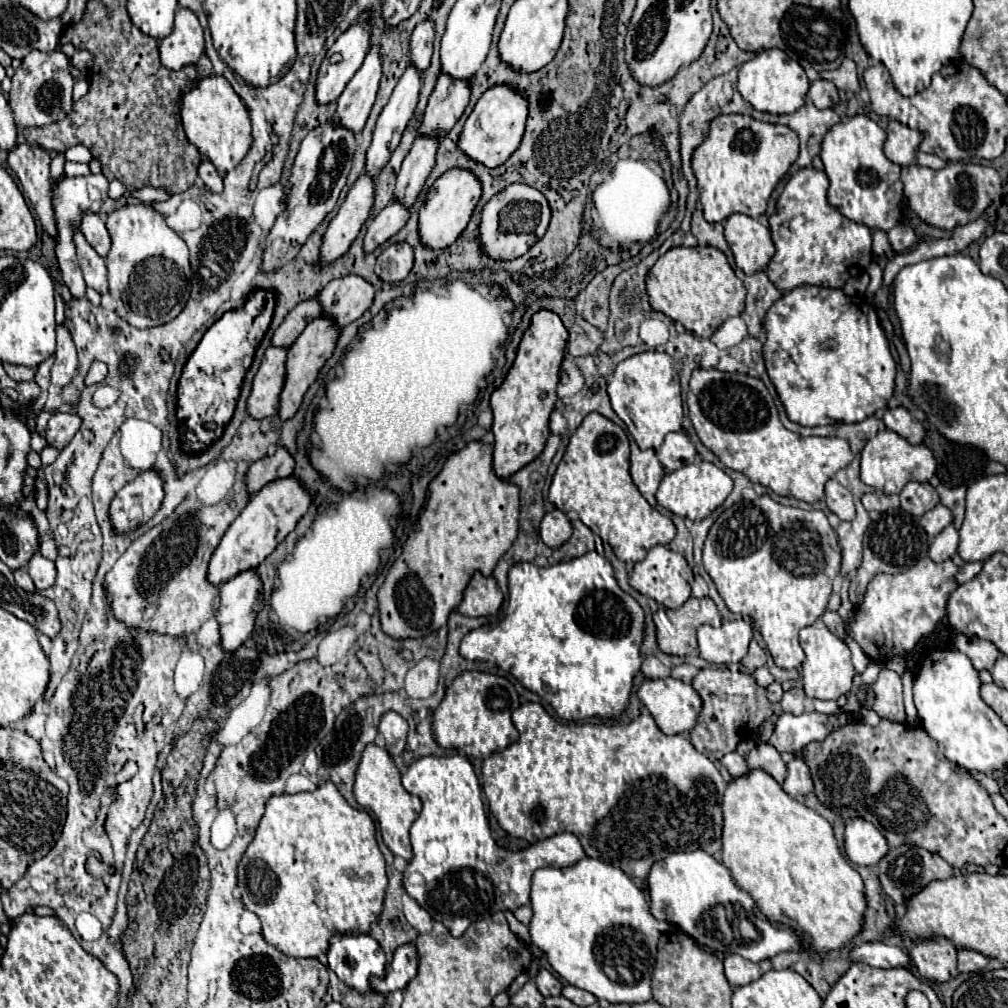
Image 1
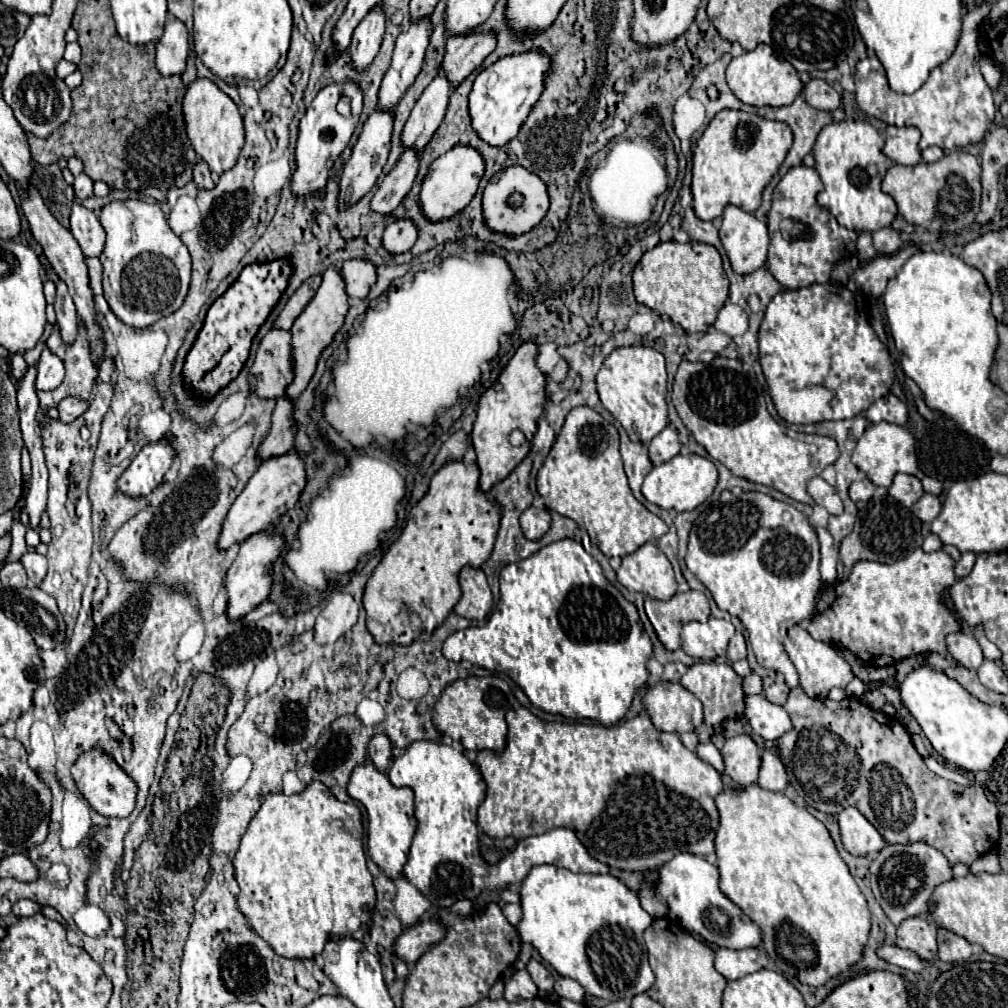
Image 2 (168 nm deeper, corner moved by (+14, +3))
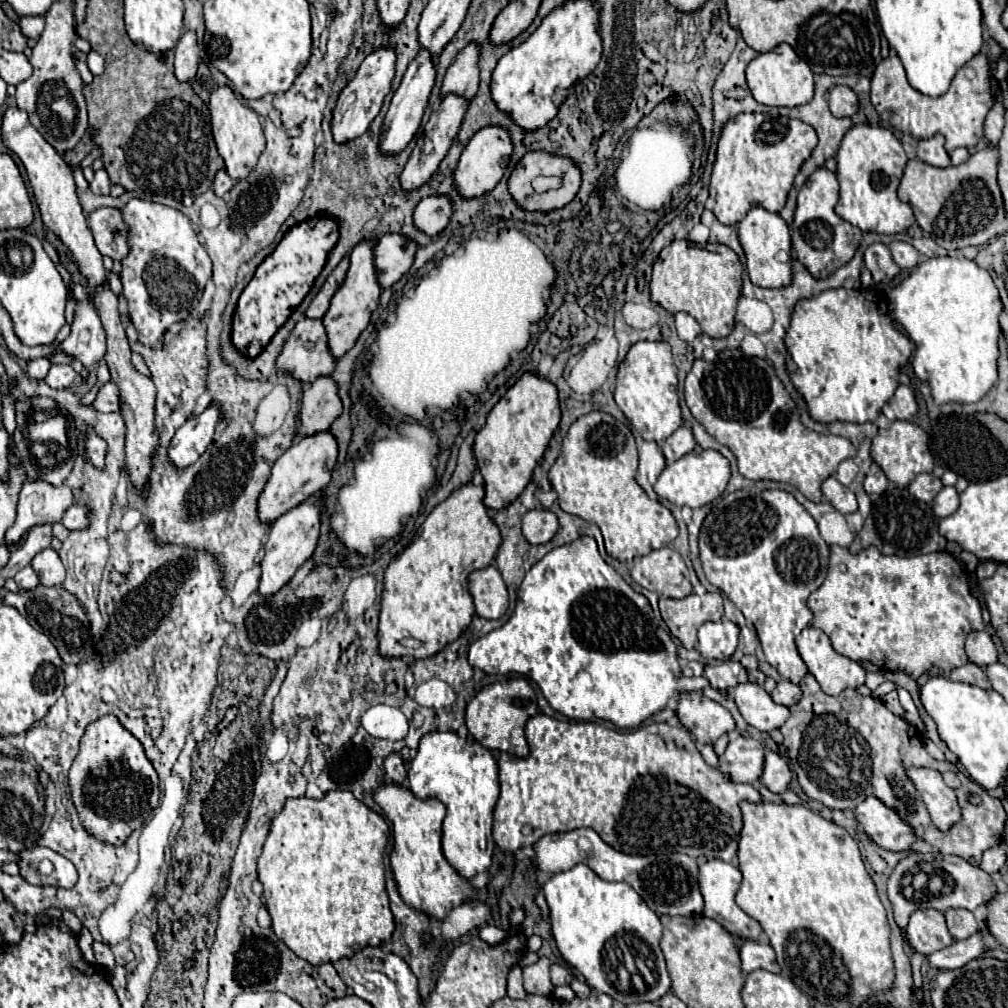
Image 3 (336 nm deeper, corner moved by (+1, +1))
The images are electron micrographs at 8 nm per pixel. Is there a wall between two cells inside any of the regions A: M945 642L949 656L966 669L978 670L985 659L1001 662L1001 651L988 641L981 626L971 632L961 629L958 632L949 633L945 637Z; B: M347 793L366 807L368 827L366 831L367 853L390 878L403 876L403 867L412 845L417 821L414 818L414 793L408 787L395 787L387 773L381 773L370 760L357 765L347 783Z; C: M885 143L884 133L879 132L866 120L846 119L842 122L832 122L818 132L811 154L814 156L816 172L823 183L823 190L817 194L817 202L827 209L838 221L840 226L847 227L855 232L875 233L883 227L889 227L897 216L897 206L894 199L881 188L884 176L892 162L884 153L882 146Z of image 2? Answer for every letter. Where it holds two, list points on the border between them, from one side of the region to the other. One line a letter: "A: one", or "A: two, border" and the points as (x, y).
A: two, border (971, 632), (979, 645), (985, 658)
B: one
C: one

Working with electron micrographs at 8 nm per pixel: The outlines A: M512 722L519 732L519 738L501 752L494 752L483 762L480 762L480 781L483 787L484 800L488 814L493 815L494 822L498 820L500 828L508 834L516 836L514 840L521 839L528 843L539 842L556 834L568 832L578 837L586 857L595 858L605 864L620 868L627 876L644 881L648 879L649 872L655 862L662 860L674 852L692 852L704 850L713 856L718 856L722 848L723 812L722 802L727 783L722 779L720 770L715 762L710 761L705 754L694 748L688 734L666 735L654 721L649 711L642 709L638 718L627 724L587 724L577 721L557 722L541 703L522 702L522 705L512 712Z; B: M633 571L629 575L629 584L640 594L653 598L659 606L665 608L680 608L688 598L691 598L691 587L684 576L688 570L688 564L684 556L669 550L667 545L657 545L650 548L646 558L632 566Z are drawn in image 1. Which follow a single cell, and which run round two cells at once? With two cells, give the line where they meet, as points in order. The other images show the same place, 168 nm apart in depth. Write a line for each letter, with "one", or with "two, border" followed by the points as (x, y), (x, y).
A: one
B: one

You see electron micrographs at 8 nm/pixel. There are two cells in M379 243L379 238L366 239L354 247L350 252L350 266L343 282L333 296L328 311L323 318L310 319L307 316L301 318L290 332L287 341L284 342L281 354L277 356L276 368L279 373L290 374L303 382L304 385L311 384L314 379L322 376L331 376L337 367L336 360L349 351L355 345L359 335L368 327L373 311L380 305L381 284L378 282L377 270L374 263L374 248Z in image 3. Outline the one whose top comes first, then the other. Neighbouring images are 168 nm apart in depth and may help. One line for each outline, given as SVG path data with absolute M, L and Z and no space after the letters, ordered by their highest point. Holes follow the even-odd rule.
M379 238L366 239L354 247L350 252L350 266L343 282L333 296L328 311L323 315L322 322L328 338L329 350L333 358L339 360L341 356L355 345L359 335L368 327L373 311L380 305L381 284L378 282L377 270L374 263L374 248Z
M304 316L297 322L286 340L283 350L276 360L276 368L279 373L290 374L303 382L304 385L308 385L319 377L331 376L333 370L337 367L333 353L329 350L325 324L323 324L322 318L310 319Z

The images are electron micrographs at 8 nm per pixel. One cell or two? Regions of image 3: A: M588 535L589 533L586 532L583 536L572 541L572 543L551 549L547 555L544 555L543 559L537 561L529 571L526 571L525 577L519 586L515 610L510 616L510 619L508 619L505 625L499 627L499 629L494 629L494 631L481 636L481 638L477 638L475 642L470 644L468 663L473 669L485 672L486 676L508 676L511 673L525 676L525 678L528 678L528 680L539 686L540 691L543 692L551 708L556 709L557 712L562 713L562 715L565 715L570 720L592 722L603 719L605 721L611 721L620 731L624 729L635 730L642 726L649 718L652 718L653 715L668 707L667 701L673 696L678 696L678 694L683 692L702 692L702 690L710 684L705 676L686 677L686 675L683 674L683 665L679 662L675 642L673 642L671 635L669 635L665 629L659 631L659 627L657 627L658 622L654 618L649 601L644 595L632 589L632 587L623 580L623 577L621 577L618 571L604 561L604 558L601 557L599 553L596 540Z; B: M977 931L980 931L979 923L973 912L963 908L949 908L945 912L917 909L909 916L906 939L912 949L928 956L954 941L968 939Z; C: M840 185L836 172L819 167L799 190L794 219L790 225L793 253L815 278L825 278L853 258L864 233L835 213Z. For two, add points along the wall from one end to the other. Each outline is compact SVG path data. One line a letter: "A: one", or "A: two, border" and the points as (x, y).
A: one
B: two, border (944, 912), (946, 927), (954, 940)
C: one

